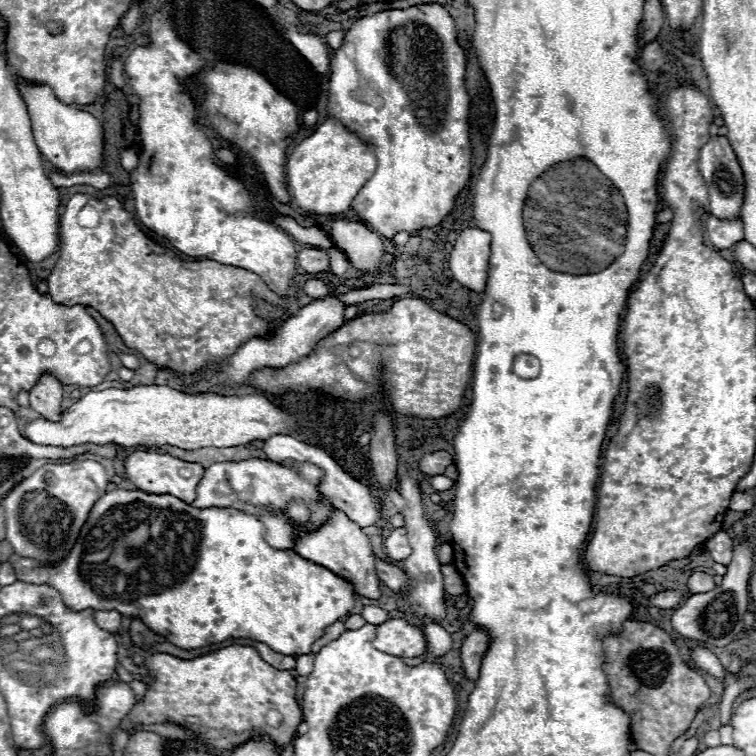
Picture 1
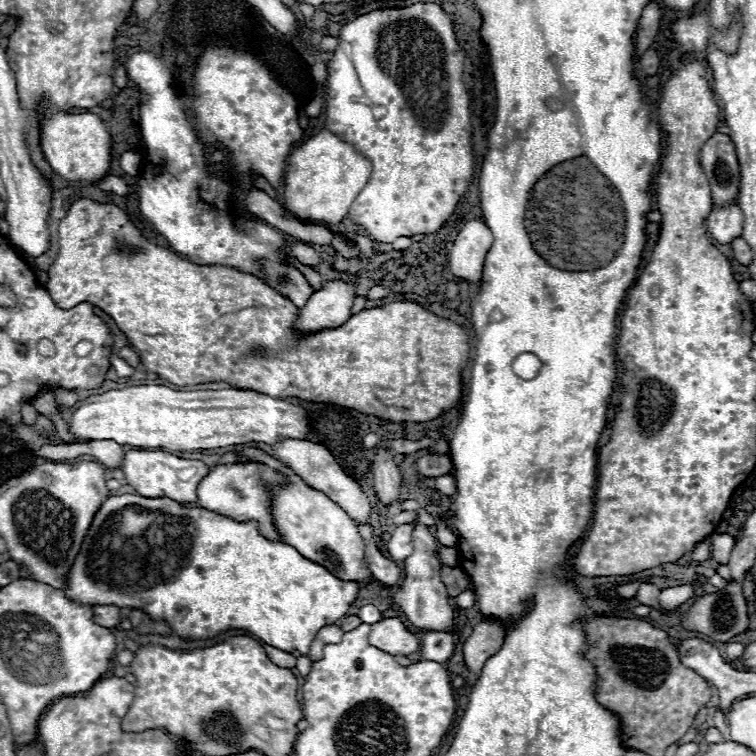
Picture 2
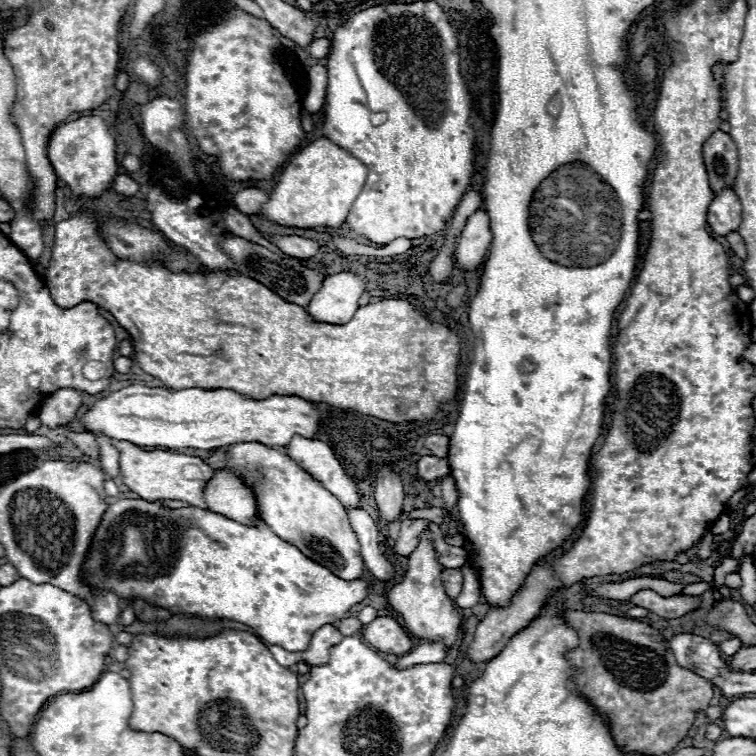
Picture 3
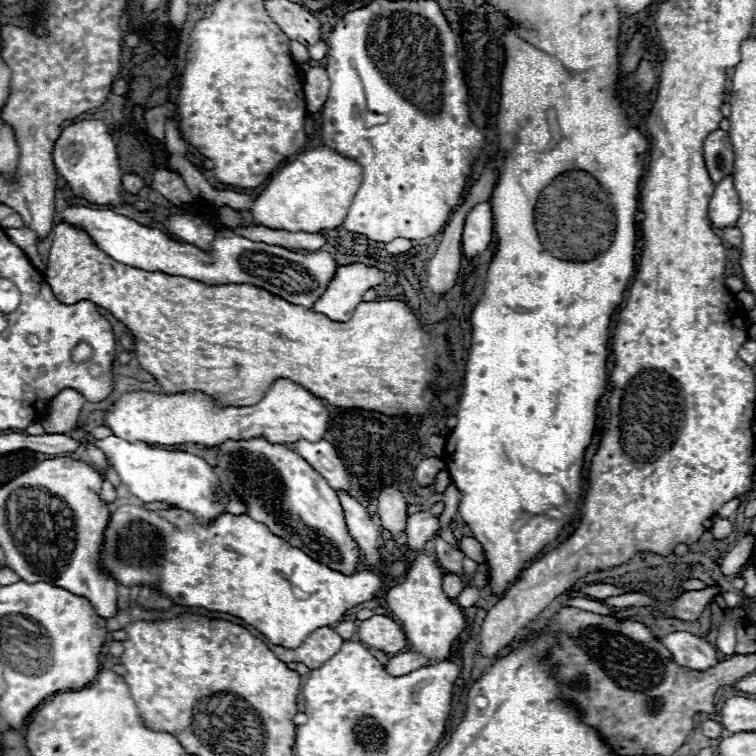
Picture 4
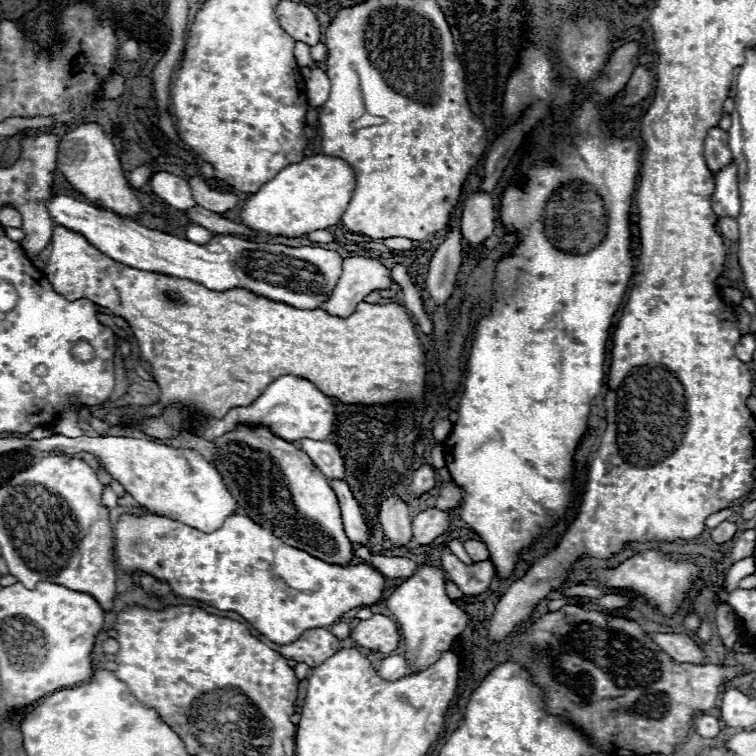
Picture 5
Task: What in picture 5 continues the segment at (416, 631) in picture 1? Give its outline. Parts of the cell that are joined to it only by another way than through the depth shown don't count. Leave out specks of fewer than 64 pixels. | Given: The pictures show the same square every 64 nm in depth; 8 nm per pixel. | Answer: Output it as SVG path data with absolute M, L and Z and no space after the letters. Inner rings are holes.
M374 614L368 620L360 620L354 628L350 638L368 650L376 652L394 652L400 646L400 632L398 626L382 614Z

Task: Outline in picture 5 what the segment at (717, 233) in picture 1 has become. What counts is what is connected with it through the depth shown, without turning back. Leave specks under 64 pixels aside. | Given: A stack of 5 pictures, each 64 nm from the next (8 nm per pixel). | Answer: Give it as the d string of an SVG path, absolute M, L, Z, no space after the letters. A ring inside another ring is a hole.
M728 164L718 176L714 176L714 184L716 188L712 194L712 210L716 218L736 218L740 212L736 164Z

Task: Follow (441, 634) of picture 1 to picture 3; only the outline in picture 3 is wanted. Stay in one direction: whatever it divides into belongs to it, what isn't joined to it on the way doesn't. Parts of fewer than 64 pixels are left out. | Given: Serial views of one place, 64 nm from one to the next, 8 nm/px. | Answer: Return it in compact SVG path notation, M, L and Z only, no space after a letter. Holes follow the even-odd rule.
M422 642L410 654L402 656L396 668L410 668L414 664L428 664L428 662L444 662L448 652L450 650L442 642Z

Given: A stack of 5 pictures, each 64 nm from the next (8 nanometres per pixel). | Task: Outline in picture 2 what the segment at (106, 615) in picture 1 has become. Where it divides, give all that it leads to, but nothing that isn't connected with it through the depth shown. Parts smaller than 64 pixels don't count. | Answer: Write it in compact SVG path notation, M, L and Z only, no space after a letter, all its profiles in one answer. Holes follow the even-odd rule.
M92 606L94 622L104 628L118 628L120 624L120 608L116 606Z

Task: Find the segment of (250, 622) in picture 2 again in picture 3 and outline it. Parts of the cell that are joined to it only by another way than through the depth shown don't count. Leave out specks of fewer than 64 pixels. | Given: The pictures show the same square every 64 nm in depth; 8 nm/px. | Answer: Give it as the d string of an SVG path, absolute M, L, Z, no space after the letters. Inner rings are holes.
M122 498L112 502L92 538L92 546L82 564L82 578L100 592L114 592L118 598L144 598L148 604L166 608L172 614L208 620L234 620L254 628L266 644L284 646L284 650L306 650L312 634L324 626L342 620L352 604L366 598L370 582L342 580L328 568L306 558L296 546L278 538L264 522L238 524L226 516L202 508L166 508L162 502L142 498ZM126 522L136 528L124 528ZM298 588L306 594L298 594Z

